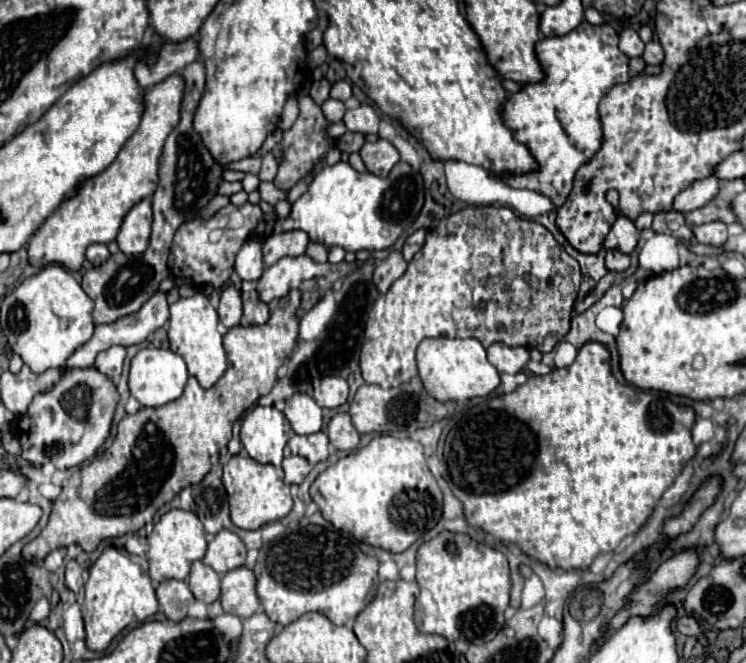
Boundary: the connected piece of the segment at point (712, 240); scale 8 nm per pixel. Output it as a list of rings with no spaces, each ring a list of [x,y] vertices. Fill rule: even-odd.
[[[716,221],[716,223],[706,223],[706,225],[696,225],[692,229],[694,237],[698,243],[704,243],[704,245],[724,245],[728,235],[726,235],[726,225]]]

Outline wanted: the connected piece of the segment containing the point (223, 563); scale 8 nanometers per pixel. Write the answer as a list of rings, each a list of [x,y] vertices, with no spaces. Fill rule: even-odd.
[[[222,529],[216,533],[216,537],[208,543],[208,551],[202,559],[208,567],[212,567],[218,575],[224,575],[236,567],[242,567],[246,563],[246,547],[244,541],[228,531]]]

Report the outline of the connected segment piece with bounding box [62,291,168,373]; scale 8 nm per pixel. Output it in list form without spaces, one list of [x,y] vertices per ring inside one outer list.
[[[158,291],[158,293],[152,295],[152,299],[148,299],[148,301],[144,303],[144,307],[142,307],[140,311],[136,311],[136,313],[132,313],[132,315],[126,315],[124,319],[118,319],[118,321],[112,323],[112,325],[96,325],[96,331],[94,331],[92,339],[90,339],[88,343],[84,343],[84,347],[76,349],[76,351],[68,357],[68,361],[64,363],[62,371],[68,373],[68,371],[72,371],[72,369],[92,367],[96,355],[98,355],[100,351],[106,351],[106,349],[112,347],[112,345],[124,345],[124,347],[128,347],[128,345],[142,343],[142,341],[148,339],[148,335],[152,335],[152,333],[154,333],[158,327],[162,327],[166,321],[168,321],[168,303],[166,303],[166,293]]]

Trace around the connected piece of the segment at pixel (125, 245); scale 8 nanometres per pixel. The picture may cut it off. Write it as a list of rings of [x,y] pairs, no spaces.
[[[142,199],[136,203],[124,217],[122,227],[118,231],[120,251],[126,255],[140,255],[148,247],[153,219],[150,199]]]

